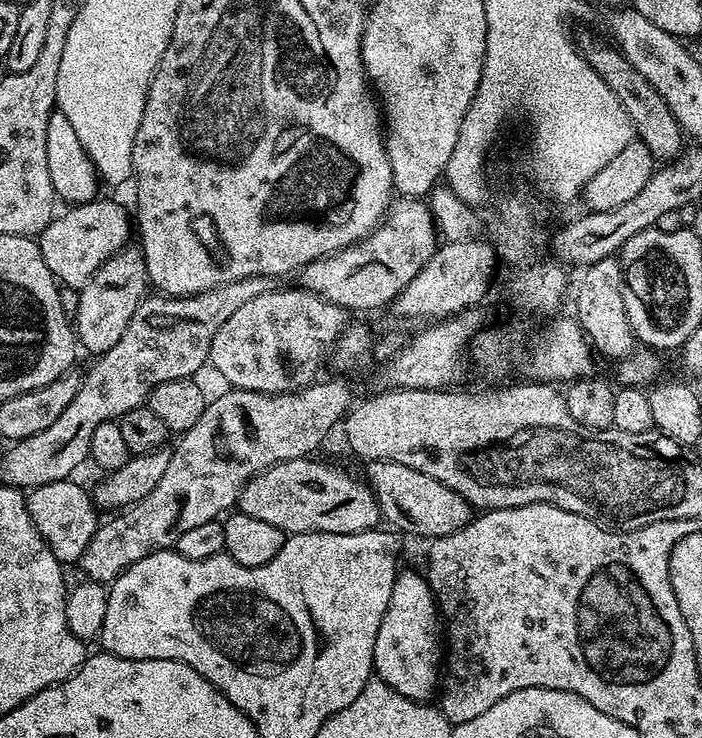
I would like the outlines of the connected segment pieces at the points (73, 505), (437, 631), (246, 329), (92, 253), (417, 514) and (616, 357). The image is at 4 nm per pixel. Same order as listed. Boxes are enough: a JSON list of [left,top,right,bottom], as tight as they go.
[[27,479,98,565],[372,571,442,701],[208,286,346,394],[38,198,134,289],[366,461,474,538],[574,256,634,362]]

